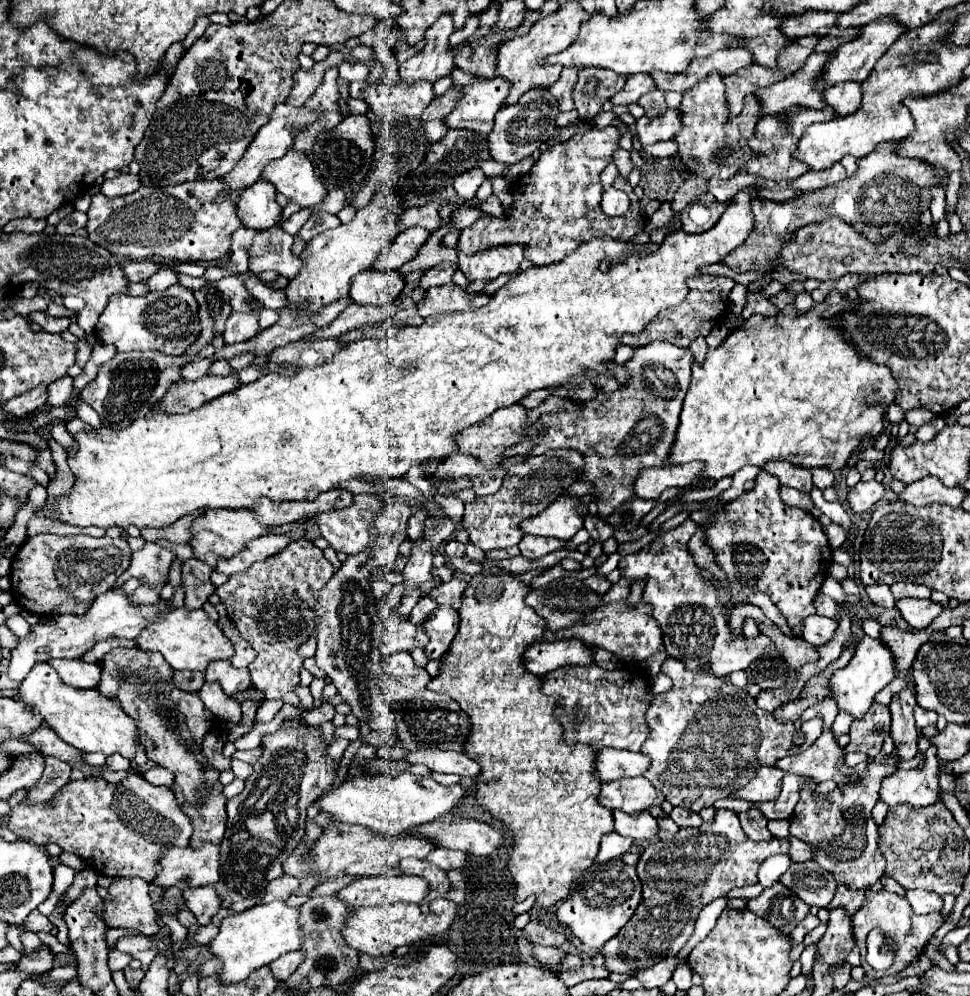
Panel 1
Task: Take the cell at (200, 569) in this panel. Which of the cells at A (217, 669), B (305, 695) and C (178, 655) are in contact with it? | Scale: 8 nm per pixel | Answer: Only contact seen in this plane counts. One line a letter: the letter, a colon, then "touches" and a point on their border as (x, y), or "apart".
A: apart
B: apart
C: touches (191, 609)

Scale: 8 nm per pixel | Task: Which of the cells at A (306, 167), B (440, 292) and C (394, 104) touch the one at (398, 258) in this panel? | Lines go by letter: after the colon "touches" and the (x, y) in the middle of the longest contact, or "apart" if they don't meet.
A: apart
B: apart
C: apart

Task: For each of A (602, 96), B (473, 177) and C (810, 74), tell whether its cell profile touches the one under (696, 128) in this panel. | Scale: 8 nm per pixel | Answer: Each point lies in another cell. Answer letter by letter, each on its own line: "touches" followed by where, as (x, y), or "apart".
A: apart
B: apart
C: touches (758, 106)

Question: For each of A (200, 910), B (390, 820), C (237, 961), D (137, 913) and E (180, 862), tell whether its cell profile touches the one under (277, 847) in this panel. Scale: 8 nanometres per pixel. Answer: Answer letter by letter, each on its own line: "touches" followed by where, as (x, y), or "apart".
A: touches (218, 894)
B: touches (308, 807)
C: touches (246, 909)
D: apart
E: touches (219, 863)

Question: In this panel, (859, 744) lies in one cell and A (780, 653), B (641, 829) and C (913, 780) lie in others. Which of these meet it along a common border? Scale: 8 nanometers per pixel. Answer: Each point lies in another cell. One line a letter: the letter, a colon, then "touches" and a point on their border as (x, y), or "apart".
A: apart
B: apart
C: apart

